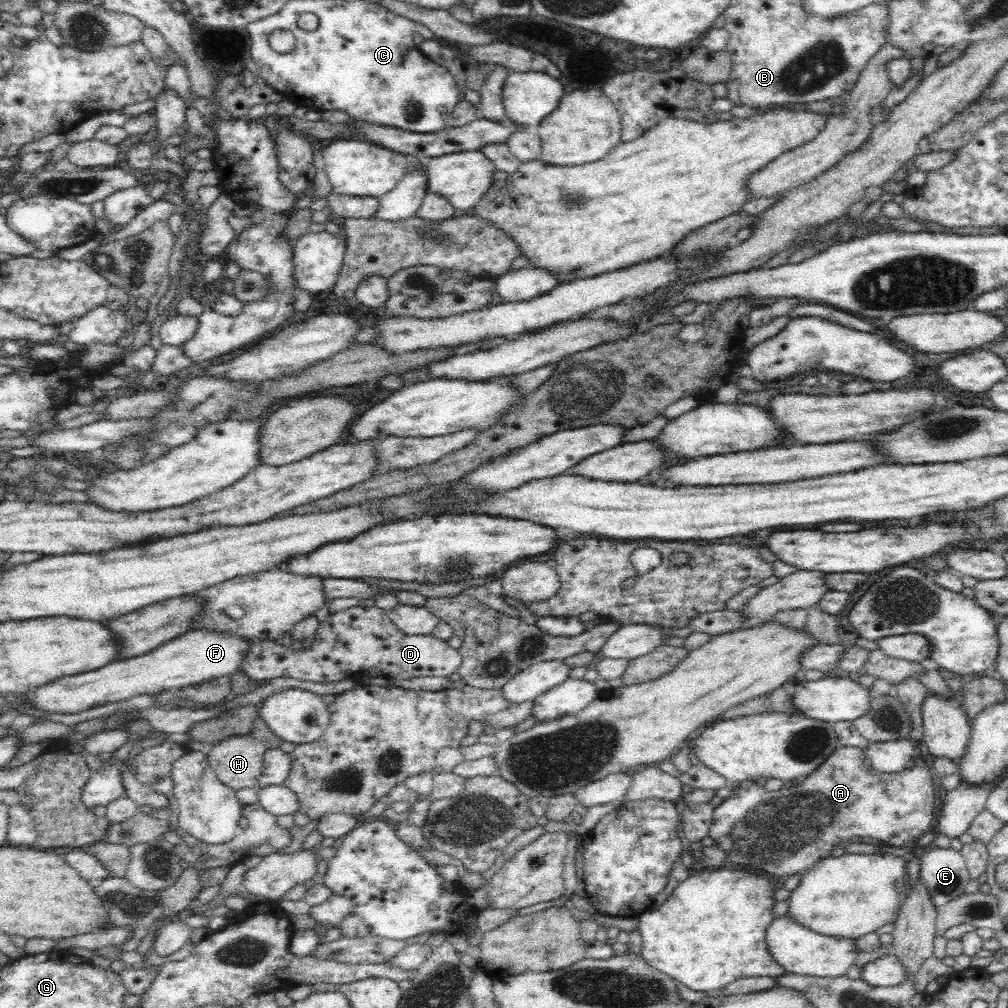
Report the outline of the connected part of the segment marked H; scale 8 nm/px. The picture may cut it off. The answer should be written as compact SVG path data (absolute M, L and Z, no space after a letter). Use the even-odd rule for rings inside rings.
M237 735L211 745L207 751L213 773L233 791L255 787L264 769L267 750L251 735Z

